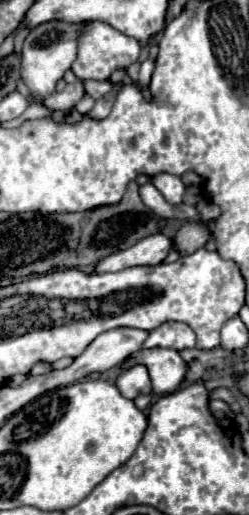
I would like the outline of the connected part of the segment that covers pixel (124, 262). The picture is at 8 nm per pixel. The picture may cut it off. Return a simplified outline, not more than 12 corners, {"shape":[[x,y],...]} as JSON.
{"shape":[[151,234],[97,266],[119,272],[159,264],[173,250],[173,238]]}

